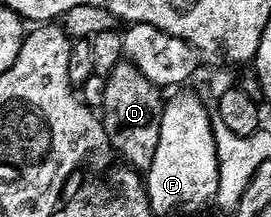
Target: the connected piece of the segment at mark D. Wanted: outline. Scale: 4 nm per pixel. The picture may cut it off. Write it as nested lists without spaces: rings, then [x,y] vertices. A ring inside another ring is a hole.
[[[122,60],[116,67],[112,67],[106,79],[104,87],[104,103],[100,110],[102,129],[106,132],[106,140],[109,148],[114,148],[123,157],[129,168],[145,171],[150,168],[152,155],[156,155],[156,143],[160,143],[160,119],[164,104],[163,90],[140,73],[131,61]]]

